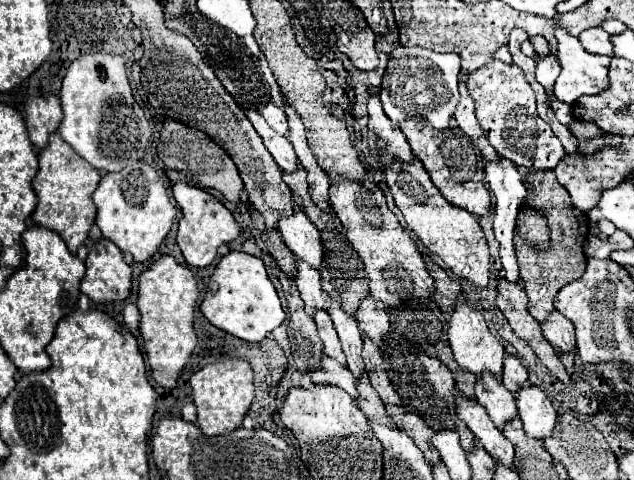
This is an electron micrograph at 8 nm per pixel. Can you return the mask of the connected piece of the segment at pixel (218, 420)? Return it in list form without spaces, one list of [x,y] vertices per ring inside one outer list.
[[[220,360],[192,374],[192,400],[198,410],[198,426],[206,436],[224,436],[242,426],[254,398],[252,368],[244,360]]]

